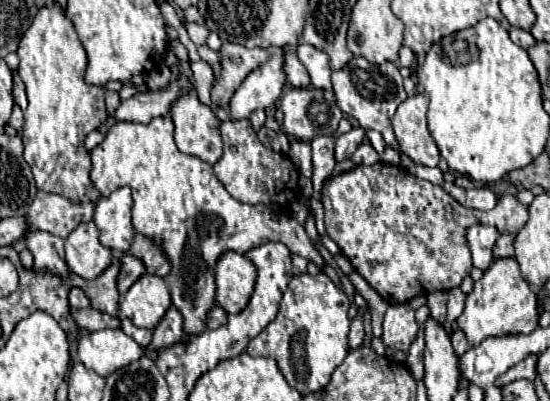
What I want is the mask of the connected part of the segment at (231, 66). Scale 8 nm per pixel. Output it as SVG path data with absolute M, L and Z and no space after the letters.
M223 44L221 54L223 54L223 64L221 64L219 80L211 88L211 108L215 108L215 106L227 108L231 94L239 88L243 78L253 68L263 64L269 56L261 48L249 50L249 48L243 48L239 44Z

